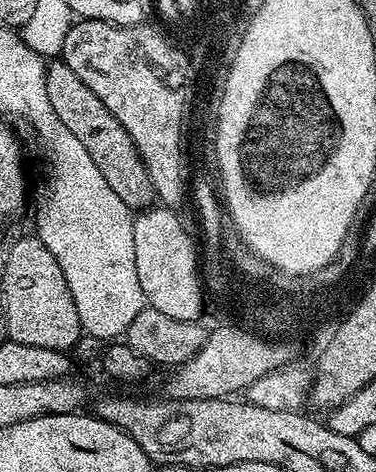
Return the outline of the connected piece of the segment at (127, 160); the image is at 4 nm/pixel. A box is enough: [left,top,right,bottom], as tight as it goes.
[46,59,155,211]

